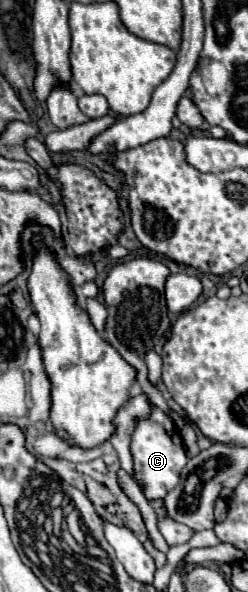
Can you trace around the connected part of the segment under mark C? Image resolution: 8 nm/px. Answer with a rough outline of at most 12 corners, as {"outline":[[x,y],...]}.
{"outline":[[156,406],[132,436],[146,498],[164,498],[188,462],[180,430]]}

